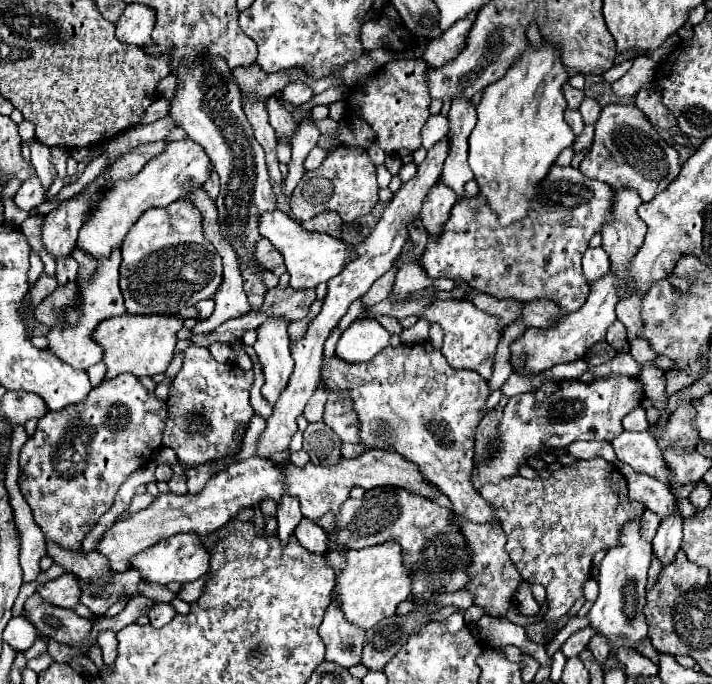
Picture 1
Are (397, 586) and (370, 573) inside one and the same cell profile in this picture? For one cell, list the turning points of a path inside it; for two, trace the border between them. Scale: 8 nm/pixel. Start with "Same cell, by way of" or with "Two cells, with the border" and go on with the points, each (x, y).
Same cell, by way of (373, 589)

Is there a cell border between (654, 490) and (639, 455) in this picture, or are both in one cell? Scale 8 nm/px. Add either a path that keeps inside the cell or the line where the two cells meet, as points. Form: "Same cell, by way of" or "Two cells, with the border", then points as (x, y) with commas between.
Two cells, with the border (618, 460), (629, 464), (635, 472), (653, 476), (659, 482), (671, 486)

